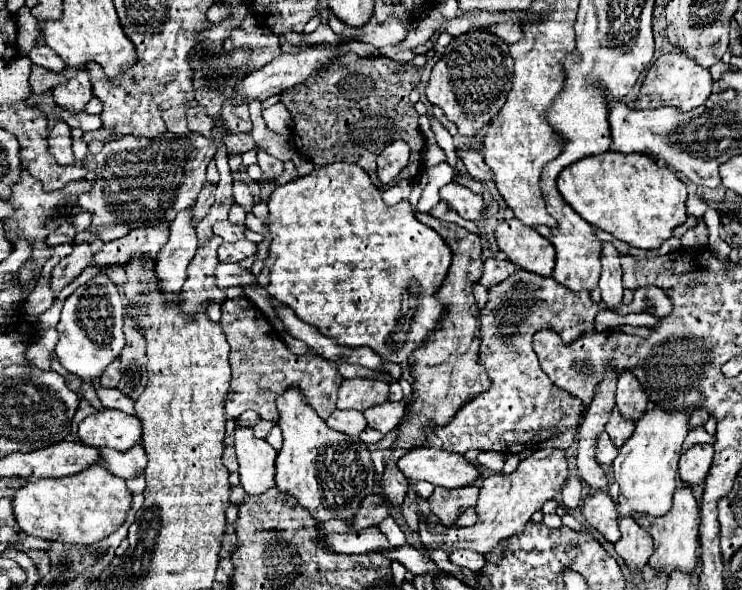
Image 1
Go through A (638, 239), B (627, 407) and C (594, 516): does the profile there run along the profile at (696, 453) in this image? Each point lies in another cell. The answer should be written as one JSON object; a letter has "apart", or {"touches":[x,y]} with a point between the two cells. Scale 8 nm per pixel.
{"A":"apart","B":"apart","C":"apart"}

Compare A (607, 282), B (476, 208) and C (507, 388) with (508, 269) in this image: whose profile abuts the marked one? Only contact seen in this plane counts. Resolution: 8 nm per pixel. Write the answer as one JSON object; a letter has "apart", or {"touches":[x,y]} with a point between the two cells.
{"A":"apart","B":"apart","C":{"touches":[505,280]}}

